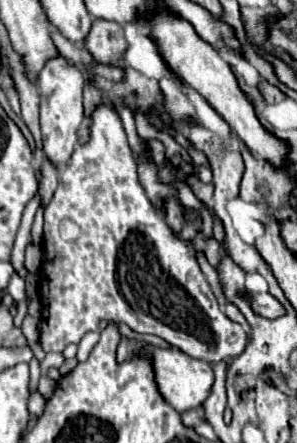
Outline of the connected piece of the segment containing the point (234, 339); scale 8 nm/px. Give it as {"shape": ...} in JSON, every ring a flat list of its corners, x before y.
{"shape":[[97,107,89,143,75,149,71,165,61,175,59,187,45,207,41,269,45,273,45,277,41,275,41,347,45,351,63,351,69,343,79,343,85,333,97,331,99,321,103,319,121,321,135,333,157,335,183,353,207,363,237,357,245,349,247,333,241,325,229,321,221,313,217,297,195,261,193,245,171,231,145,195,145,189,139,183,137,163,113,107]]}

